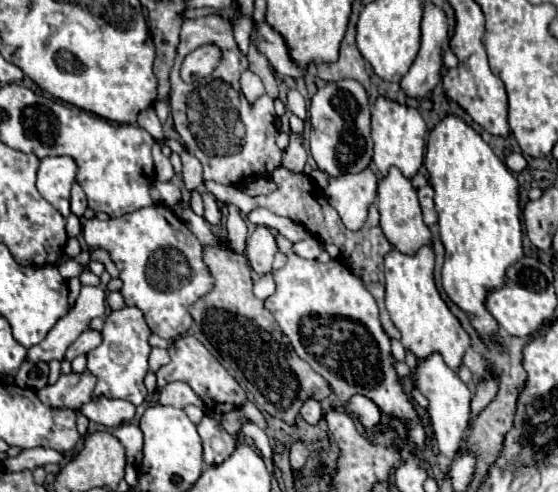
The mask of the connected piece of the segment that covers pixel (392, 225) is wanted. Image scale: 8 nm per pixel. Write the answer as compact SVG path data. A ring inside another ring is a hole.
M390 168L388 176L380 180L376 206L380 210L380 226L382 226L382 232L388 238L388 242L392 244L392 248L396 248L398 252L404 252L404 254L412 256L422 246L430 246L432 244L430 228L422 222L422 210L420 210L420 204L418 204L416 190L410 184L410 180L406 180L402 176L402 172L398 168Z

